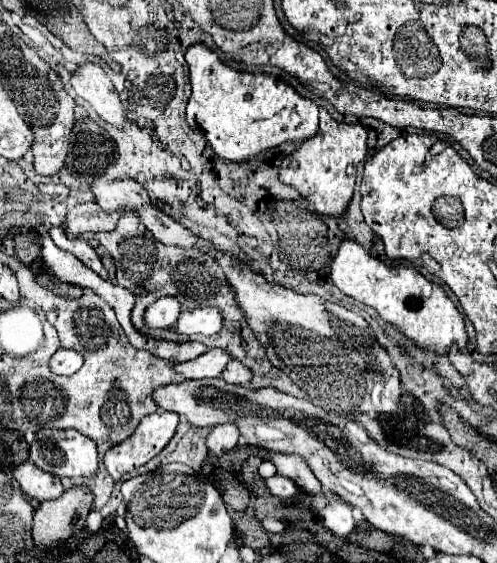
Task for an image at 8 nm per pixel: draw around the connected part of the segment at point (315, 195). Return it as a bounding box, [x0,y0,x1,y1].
[279,106,367,216]

